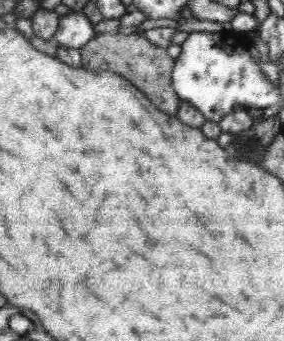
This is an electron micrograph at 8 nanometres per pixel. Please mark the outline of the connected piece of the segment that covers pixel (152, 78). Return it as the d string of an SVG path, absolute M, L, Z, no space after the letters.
M119 31L114 34L96 34L81 51L81 64L88 70L109 70L129 79L149 100L153 106L165 114L178 114L182 99L172 87L172 70L175 59L167 54L166 49L155 46L143 35L137 36L132 31Z

